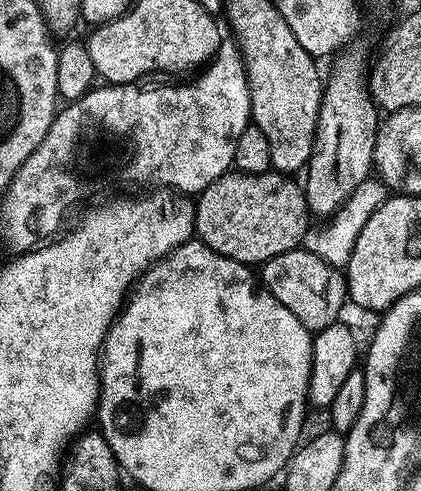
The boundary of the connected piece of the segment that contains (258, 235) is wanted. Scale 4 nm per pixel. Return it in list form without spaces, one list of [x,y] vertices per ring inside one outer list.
[[[232,170],[217,178],[205,191],[198,193],[194,201],[194,235],[217,254],[248,266],[262,266],[269,258],[277,258],[277,254],[292,252],[304,243],[309,213],[304,189],[291,180],[294,179],[274,170],[259,176]]]

